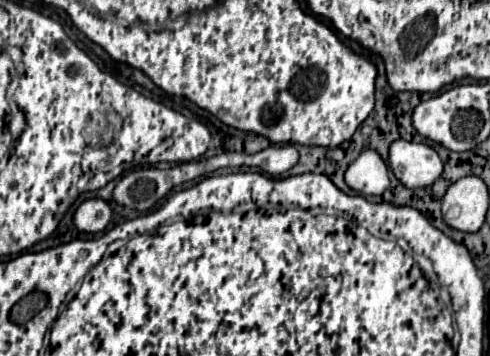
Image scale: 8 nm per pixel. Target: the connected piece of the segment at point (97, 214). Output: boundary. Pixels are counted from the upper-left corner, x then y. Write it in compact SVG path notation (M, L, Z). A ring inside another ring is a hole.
M88 199L84 201L76 213L74 213L74 223L80 231L86 231L86 233L98 233L98 231L104 231L108 227L112 219L112 209L110 205L104 201L104 199Z

